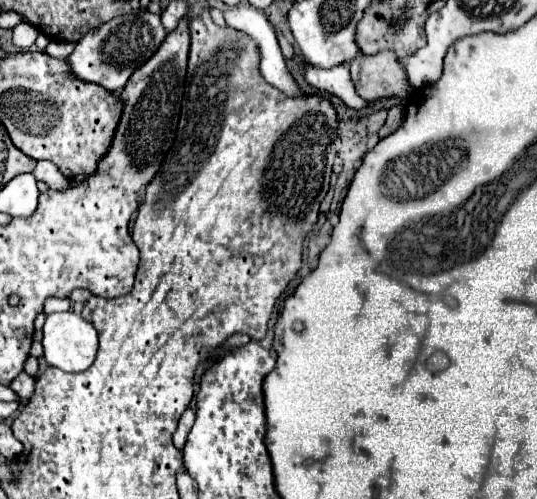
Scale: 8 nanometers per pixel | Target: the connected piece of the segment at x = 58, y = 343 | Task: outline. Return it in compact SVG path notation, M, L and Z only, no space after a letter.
M71 310L49 314L43 326L43 348L45 348L45 360L49 366L61 368L65 372L83 372L95 360L95 354L99 348L97 330L91 322L87 322L85 318L81 318Z

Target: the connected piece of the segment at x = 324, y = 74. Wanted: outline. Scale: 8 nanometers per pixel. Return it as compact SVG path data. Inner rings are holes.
M345 64L329 68L329 70L321 70L315 66L309 68L307 70L307 84L317 90L325 90L325 92L339 96L353 110L362 110L368 105L368 102L357 96L355 86L351 84L349 68Z

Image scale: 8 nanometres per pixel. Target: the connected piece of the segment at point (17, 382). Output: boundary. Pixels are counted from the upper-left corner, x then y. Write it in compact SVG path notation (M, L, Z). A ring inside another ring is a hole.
M21 372L11 384L9 388L19 396L19 398L31 398L33 390L35 390L35 378L31 378L27 372Z

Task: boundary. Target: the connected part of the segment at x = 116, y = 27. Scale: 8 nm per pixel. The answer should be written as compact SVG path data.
M141 10L139 14L125 14L125 16L109 20L107 24L99 28L89 30L77 42L67 62L71 66L71 72L79 80L99 84L107 88L109 92L119 94L125 88L129 76L139 68L139 64L145 64L145 60L149 60L157 52L165 36L167 36L167 30L163 28L159 14L151 14L147 10Z

